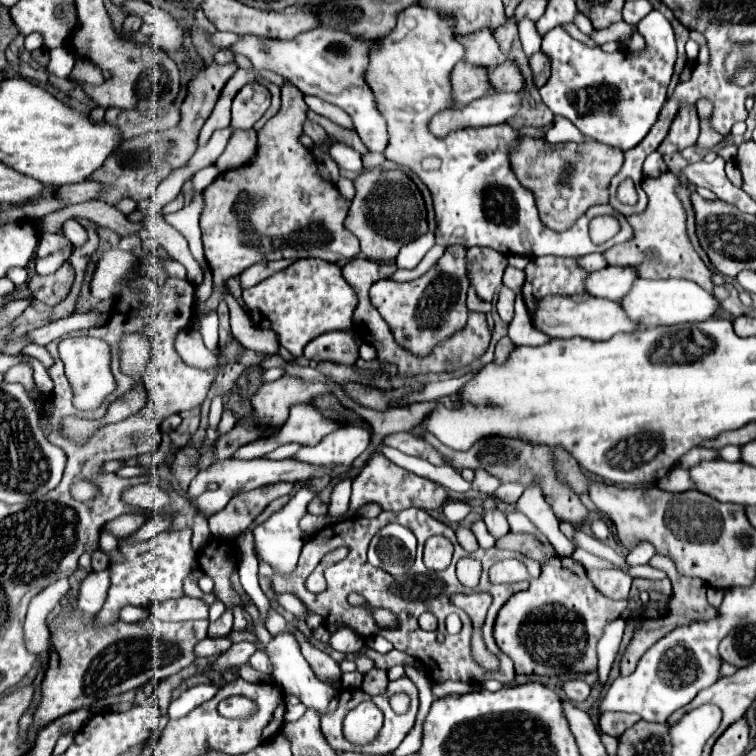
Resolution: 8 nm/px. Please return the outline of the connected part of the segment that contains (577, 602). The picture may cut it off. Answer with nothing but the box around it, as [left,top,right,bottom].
[494,556,628,674]

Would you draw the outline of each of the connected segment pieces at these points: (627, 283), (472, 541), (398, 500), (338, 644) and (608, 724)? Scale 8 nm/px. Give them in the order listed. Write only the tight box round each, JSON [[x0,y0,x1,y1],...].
[[586,266,638,302],[456,526,478,552],[332,454,446,522],[330,628,364,652],[600,712,640,736]]

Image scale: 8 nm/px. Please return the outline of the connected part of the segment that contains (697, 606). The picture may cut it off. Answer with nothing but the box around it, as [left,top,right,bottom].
[650,554,716,624]

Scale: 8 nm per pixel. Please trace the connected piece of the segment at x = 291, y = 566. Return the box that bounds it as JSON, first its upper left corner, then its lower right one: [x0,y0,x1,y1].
[254,486,318,576]

